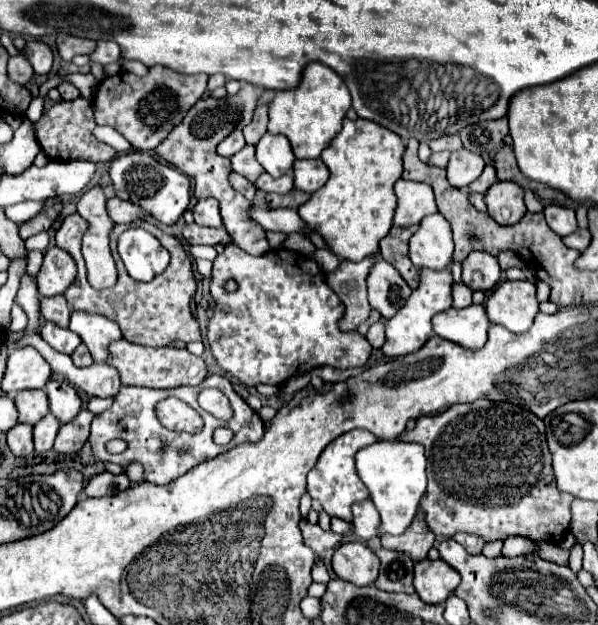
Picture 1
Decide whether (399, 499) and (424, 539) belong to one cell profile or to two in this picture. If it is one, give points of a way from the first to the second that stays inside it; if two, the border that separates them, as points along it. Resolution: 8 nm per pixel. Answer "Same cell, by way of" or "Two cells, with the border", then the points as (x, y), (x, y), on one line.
Two cells, with the border (380, 535), (401, 535), (408, 529), (413, 518), (419, 512)

